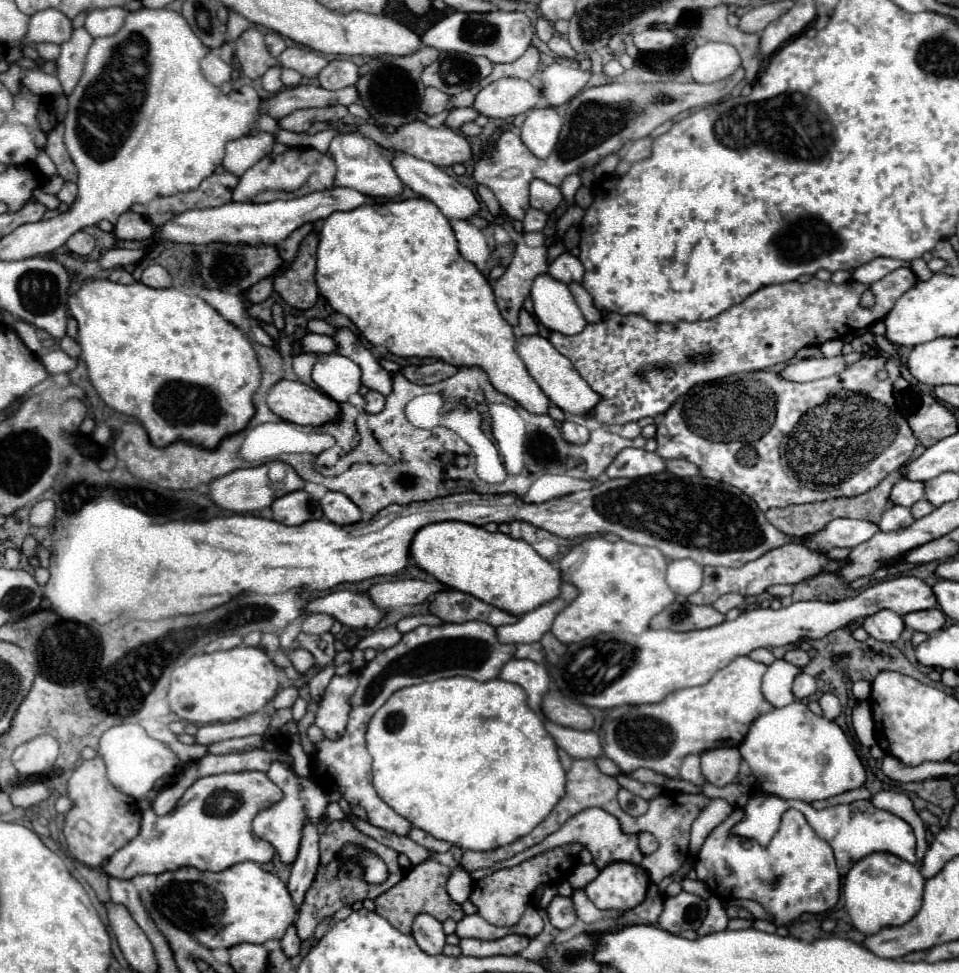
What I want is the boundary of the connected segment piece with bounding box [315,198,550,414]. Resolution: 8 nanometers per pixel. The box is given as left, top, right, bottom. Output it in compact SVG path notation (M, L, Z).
M410 198L410 200L400 200L400 202L384 202L384 204L364 204L364 206L358 206L354 210L348 210L348 212L334 212L330 214L326 220L324 220L324 226L320 230L320 242L318 242L318 248L316 252L316 274L315 282L320 294L328 300L328 304L348 316L356 328L364 334L364 338L372 344L384 344L392 354L396 356L404 356L404 358L410 358L410 356L416 356L416 358L436 358L442 360L442 362L448 362L456 368L466 368L466 366L476 366L480 370L484 370L490 378L490 384L506 394L508 398L516 400L522 408L526 408L528 412L532 414L546 414L548 412L548 406L550 406L550 400L546 398L546 394L540 390L540 386L534 382L534 378L528 374L524 362L518 358L516 350L514 350L514 344L516 344L516 338L514 338L514 332L512 332L512 326L502 318L498 306L496 306L496 298L494 298L494 290L488 282L486 276L482 276L478 272L478 268L468 262L460 252L458 252L458 242L456 242L456 236L454 236L454 230L448 222L448 218L438 210L438 206L434 206L430 200L426 198Z

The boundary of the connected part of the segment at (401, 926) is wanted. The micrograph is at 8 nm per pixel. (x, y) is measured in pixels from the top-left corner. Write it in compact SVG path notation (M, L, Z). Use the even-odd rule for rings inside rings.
M432 858L424 860L422 864L414 866L396 886L392 886L386 894L378 896L376 898L376 912L386 918L396 930L404 932L404 934L410 934L412 930L412 922L418 914L426 912L430 916L434 916L438 922L444 922L448 918L452 920L462 920L464 918L464 912L460 908L460 904L452 902L448 898L448 892L446 892L446 882L450 878L450 868L448 866L442 866L440 862L434 862Z

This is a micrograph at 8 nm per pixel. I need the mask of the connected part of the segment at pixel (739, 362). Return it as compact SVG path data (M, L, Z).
M898 268L890 274L886 274L882 280L870 284L868 288L876 296L874 308L860 308L860 296L866 290L866 284L860 284L856 280L834 284L834 282L822 282L818 278L812 278L808 282L784 282L784 284L772 284L764 286L752 296L748 296L744 302L728 308L726 312L718 314L710 320L698 320L698 322L674 322L674 324L656 324L646 320L640 314L616 314L610 312L604 320L586 324L586 328L576 336L566 336L560 332L550 332L550 342L558 352L562 352L566 358L570 358L578 370L578 374L588 382L588 386L600 394L600 402L590 410L590 418L596 418L602 424L628 424L638 422L640 418L656 418L658 414L664 414L676 398L686 394L696 384L720 380L730 374L738 372L752 372L752 370L766 370L774 364L788 362L796 356L798 350L806 346L820 346L826 340L842 338L842 334L850 330L864 330L872 326L874 322L880 322L886 318L886 314L892 310L896 300L910 290L916 284L916 276L910 268Z

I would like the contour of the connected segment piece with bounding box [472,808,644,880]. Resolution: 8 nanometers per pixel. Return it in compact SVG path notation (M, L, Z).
M586 808L586 810L578 812L578 814L574 814L570 820L566 820L560 830L556 830L554 834L550 834L550 836L548 836L546 840L542 840L540 844L536 844L536 846L532 846L532 848L516 854L516 856L510 858L510 860L504 860L504 862L494 864L494 866L488 868L488 870L476 870L476 872L472 872L472 878L474 878L474 880L480 880L480 878L490 876L492 872L496 872L496 870L500 870L500 868L518 866L518 864L522 864L524 860L528 860L528 858L532 858L532 856L538 856L538 854L542 854L542 852L546 852L546 850L552 850L552 848L556 848L556 846L564 846L564 844L570 844L570 842L580 842L580 844L584 844L584 846L592 852L592 856L594 856L594 866L598 866L598 868L604 868L604 866L608 866L608 864L612 864L612 862L634 862L634 864L640 864L642 858L644 858L644 854L642 854L640 848L638 848L638 836L636 836L636 834L624 834L624 832L620 830L618 820L616 820L612 814L608 814L606 810L602 810L602 808Z

